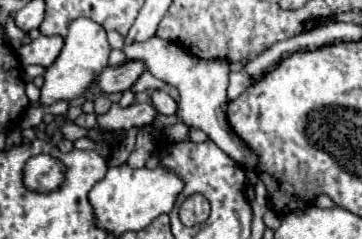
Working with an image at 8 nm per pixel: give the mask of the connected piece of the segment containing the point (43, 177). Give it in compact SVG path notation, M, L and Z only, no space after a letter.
M50 154L32 156L22 170L22 182L32 192L52 192L60 188L60 172L64 164Z

